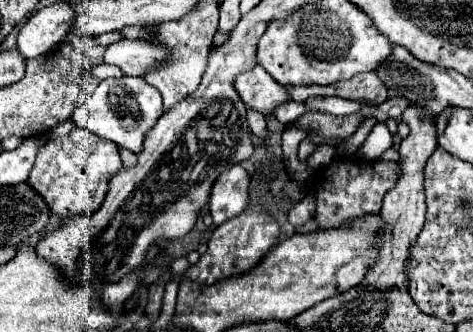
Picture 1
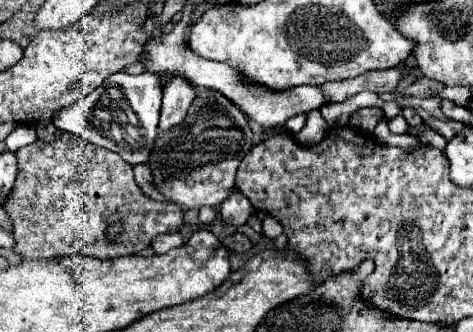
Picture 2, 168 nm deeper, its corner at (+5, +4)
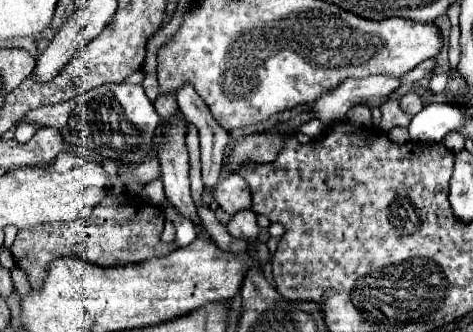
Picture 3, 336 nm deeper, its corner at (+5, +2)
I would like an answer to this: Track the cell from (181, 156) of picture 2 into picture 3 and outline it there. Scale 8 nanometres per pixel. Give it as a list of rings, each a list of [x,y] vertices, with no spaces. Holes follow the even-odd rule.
[[[228,175],[214,189],[214,199],[230,217],[242,209],[252,209],[252,195],[248,183],[240,175]]]

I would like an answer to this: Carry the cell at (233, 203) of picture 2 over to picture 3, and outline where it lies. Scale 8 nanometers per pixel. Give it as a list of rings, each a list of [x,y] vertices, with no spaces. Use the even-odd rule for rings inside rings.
[[[240,211],[238,215],[234,215],[230,219],[226,229],[228,229],[228,233],[232,237],[238,237],[238,239],[244,239],[244,241],[256,239],[258,233],[260,233],[260,227],[256,223],[256,213],[254,211]]]

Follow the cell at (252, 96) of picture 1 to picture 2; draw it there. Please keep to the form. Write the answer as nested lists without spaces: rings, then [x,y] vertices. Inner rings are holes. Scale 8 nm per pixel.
[[[184,13],[184,17],[174,25],[174,29],[170,33],[164,33],[158,39],[148,39],[142,45],[140,63],[142,63],[144,71],[154,73],[158,77],[168,73],[172,77],[184,77],[196,87],[216,89],[222,95],[226,95],[230,101],[234,101],[242,109],[242,113],[248,115],[248,119],[256,121],[262,127],[284,125],[290,117],[294,117],[298,113],[308,113],[312,109],[318,109],[322,103],[328,103],[328,99],[322,95],[320,87],[300,85],[294,89],[286,89],[282,93],[274,93],[272,89],[262,89],[260,85],[250,83],[250,79],[242,77],[242,73],[238,73],[238,69],[234,69],[232,65],[226,65],[222,61],[202,59],[196,53],[190,53],[190,47],[184,43],[184,31],[188,29],[188,25],[190,25],[190,13]]]

